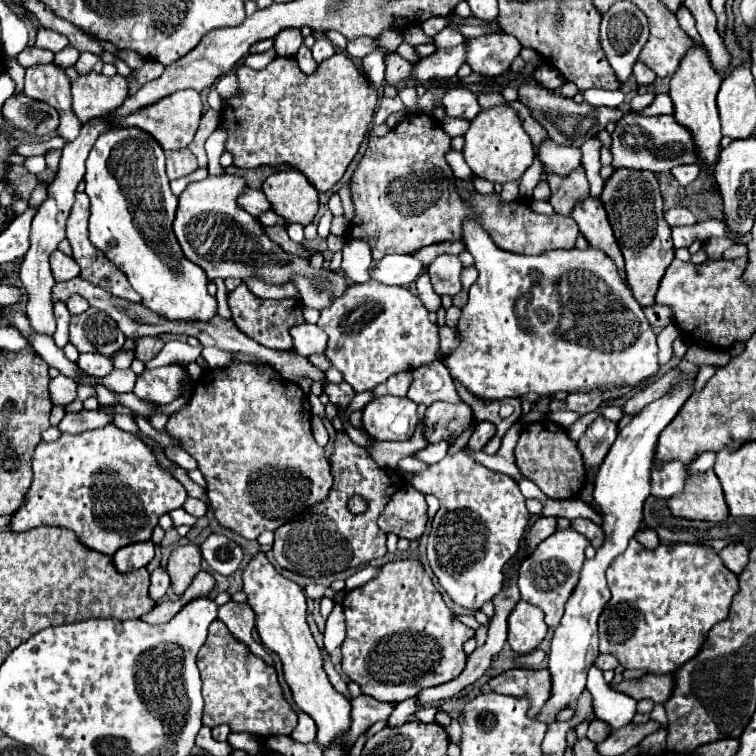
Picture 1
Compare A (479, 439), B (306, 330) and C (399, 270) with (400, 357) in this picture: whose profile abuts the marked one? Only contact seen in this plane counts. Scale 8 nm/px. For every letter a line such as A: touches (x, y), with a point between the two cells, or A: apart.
A: apart
B: touches (326, 334)
C: touches (388, 284)

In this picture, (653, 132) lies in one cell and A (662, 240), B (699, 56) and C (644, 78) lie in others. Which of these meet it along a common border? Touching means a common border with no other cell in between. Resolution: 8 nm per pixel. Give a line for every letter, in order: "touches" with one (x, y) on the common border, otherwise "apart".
A: touches (635, 169)
B: touches (691, 133)
C: apart

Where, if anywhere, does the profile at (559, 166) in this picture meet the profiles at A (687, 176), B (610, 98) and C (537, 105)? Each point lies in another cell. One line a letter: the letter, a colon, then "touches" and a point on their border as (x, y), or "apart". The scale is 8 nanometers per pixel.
A: apart
B: apart
C: touches (563, 144)

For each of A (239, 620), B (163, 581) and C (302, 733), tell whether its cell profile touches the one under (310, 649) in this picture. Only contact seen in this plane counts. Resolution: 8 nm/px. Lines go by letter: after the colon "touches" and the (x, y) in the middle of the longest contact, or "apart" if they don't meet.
A: touches (253, 611)
B: apart
C: touches (312, 720)

